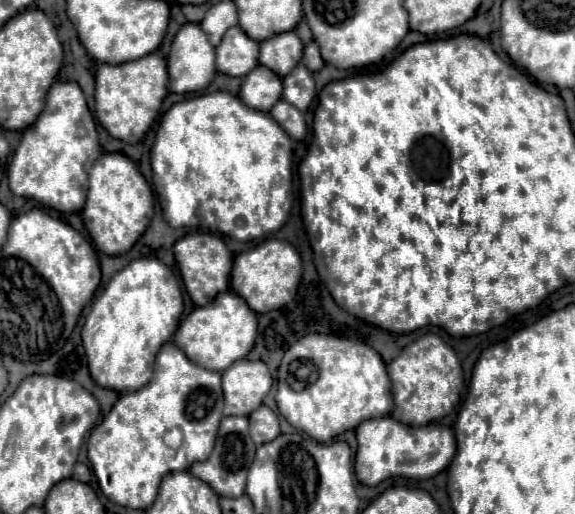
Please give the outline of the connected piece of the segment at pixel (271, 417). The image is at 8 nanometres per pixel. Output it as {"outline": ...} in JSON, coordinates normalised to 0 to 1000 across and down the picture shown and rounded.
{"outline":[[[461,786],[450,790],[433,809],[433,821],[437,821],[437,852],[443,864],[471,860],[485,844],[485,817],[482,817],[478,802],[471,794],[464,794]]]}

